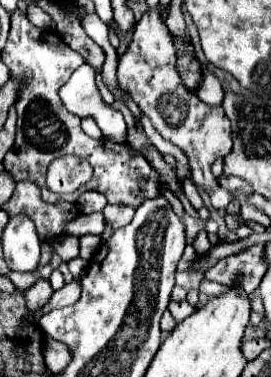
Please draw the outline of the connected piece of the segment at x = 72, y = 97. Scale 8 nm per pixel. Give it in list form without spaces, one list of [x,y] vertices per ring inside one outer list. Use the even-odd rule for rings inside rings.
[[[85,62],[79,66],[79,69],[69,77],[69,81],[61,87],[59,95],[73,115],[77,115],[79,119],[91,117],[105,139],[113,143],[125,143],[127,131],[125,119],[119,109],[107,105],[101,99],[95,81],[95,69],[91,65]]]

